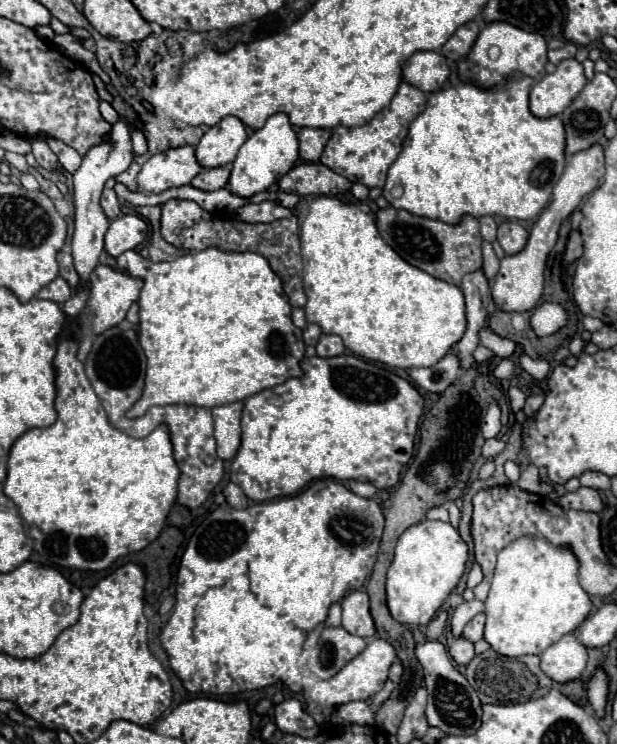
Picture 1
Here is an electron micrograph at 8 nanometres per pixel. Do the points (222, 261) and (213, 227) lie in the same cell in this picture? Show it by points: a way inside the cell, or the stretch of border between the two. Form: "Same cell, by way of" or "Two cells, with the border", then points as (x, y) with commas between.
Two cells, with the border (182, 252), (200, 251), (205, 250), (207, 247), (214, 247), (218, 250), (223, 250), (224, 252), (248, 251), (256, 252), (256, 254), (261, 255)

